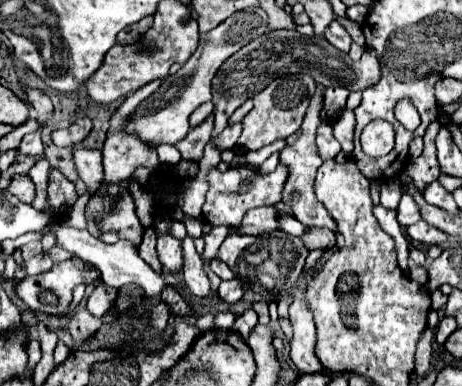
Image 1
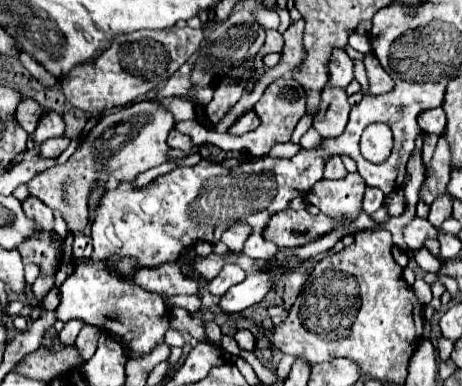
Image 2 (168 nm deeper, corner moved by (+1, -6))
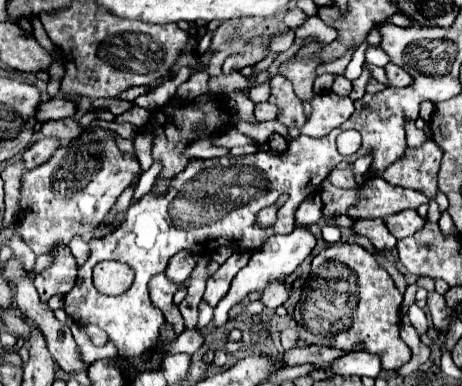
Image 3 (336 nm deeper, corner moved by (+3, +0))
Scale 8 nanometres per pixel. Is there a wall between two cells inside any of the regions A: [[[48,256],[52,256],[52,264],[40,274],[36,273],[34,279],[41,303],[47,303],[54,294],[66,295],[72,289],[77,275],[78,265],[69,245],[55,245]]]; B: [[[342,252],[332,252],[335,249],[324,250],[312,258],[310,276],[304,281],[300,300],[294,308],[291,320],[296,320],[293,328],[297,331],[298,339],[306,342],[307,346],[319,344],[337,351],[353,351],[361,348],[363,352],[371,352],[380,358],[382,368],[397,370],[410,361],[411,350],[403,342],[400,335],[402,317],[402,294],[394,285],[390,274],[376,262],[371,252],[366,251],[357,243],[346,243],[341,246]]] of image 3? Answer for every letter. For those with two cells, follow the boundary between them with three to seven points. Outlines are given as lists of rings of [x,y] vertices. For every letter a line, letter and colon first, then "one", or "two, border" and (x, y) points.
A: one
B: one

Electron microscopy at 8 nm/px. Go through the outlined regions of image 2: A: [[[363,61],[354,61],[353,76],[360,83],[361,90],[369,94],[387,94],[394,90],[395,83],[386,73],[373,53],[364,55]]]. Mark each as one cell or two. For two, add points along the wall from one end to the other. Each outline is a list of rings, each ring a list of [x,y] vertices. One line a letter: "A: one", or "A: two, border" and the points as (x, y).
A: two, border (363, 61), (368, 79), (367, 92)

